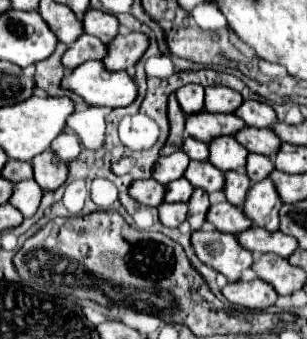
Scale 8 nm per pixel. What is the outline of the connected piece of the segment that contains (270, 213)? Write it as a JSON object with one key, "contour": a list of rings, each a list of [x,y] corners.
{"contour":[[[262,179],[254,183],[248,193],[246,201],[242,205],[244,215],[258,227],[264,227],[266,231],[276,231],[278,229],[278,207],[282,205],[276,189],[272,187],[274,183],[270,179]]]}

